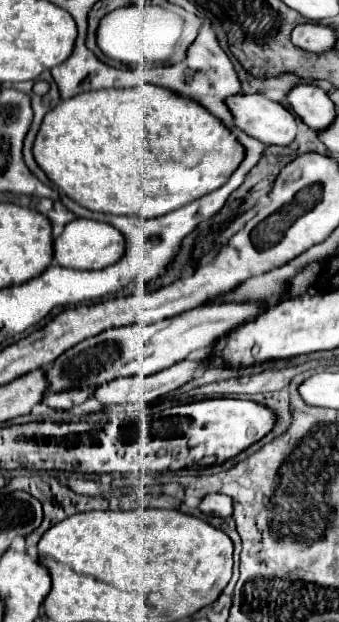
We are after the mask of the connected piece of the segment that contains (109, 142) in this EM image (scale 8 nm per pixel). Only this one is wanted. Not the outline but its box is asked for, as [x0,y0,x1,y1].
[33,84,245,218]

